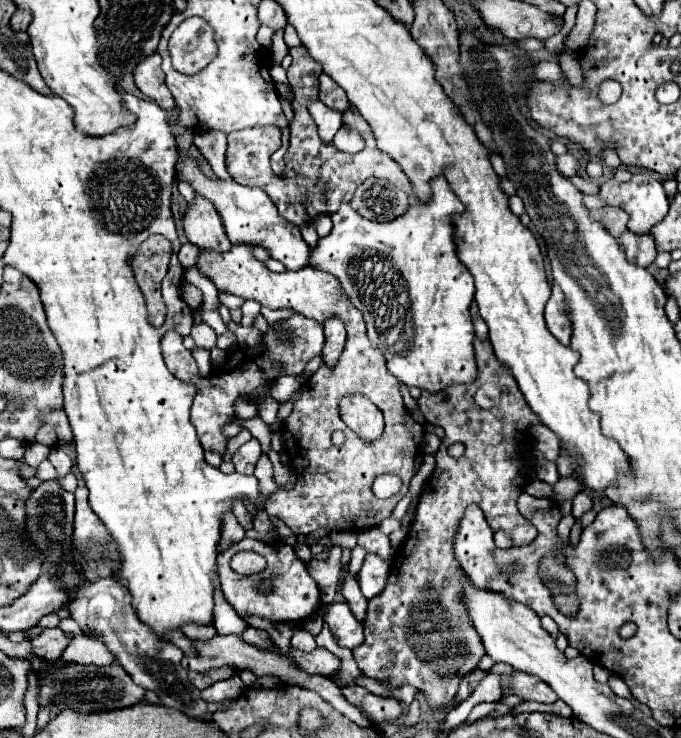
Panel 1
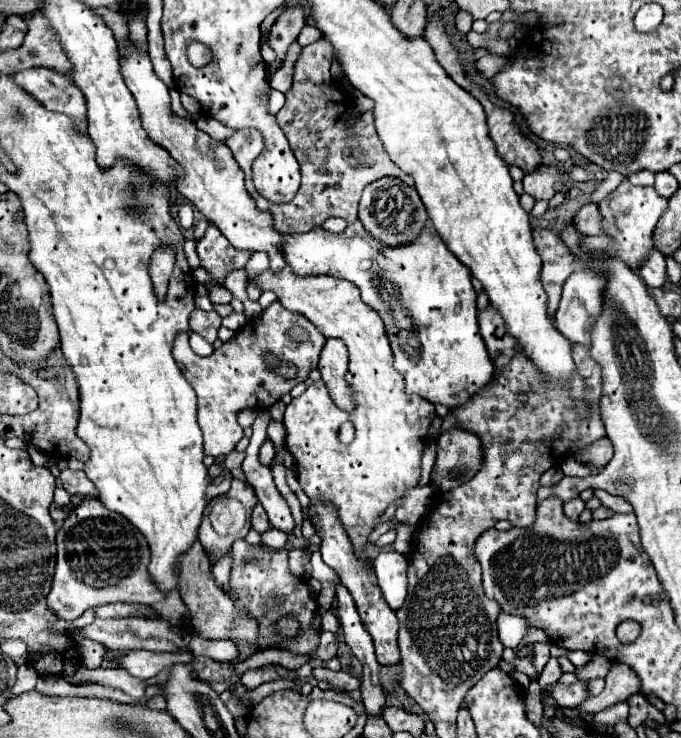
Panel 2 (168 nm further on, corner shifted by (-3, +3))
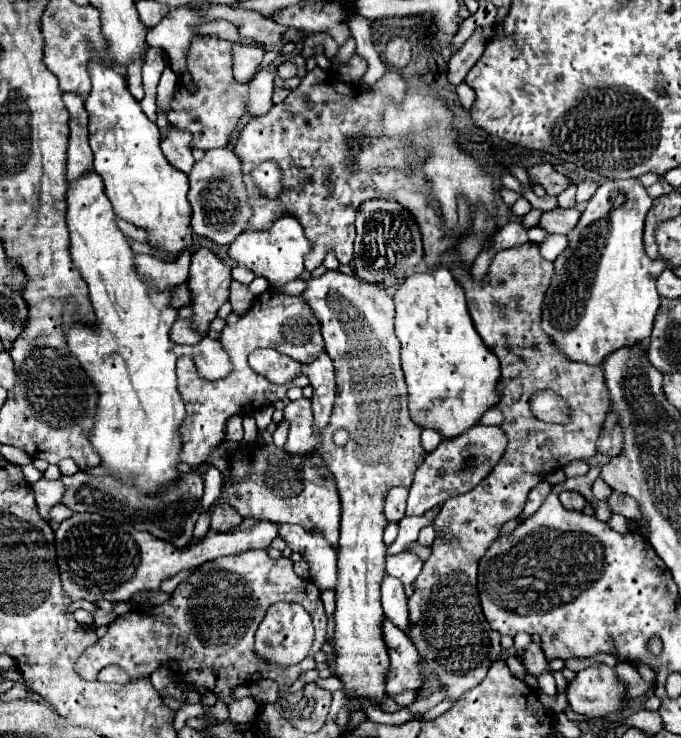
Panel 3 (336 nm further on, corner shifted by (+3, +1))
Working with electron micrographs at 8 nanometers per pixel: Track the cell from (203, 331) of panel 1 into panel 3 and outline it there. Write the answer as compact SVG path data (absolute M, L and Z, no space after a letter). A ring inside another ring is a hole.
M178 319L174 323L174 327L170 329L170 337L174 343L182 343L182 345L196 345L200 343L200 339L204 337L204 333L200 333L194 325L192 319Z

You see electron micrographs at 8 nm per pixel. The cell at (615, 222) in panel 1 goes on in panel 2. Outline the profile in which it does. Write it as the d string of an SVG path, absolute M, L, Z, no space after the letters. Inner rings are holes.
M586 203L582 205L576 215L572 217L572 225L576 231L580 231L582 235L600 235L602 233L602 225L600 225L600 211L598 205L594 203Z

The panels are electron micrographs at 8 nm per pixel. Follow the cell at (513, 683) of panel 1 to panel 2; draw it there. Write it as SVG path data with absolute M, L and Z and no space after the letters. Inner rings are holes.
M576 681L572 685L562 685L562 683L554 683L550 689L550 695L554 697L554 701L560 707L578 707L586 701L588 697L588 687L584 681Z

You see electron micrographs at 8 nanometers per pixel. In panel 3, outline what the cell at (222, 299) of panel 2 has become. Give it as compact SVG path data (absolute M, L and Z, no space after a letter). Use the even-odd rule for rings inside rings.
M232 280L229 302L232 305L233 312L238 315L244 314L251 307L254 300L255 296L247 289L246 285Z

